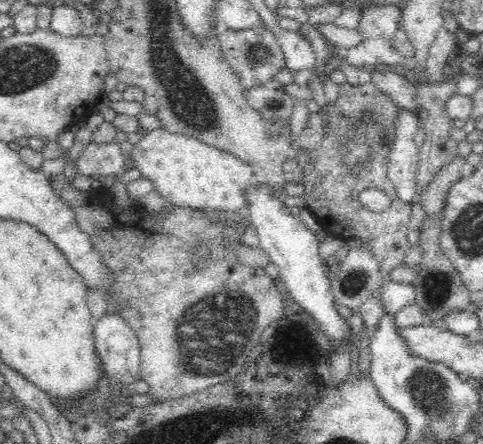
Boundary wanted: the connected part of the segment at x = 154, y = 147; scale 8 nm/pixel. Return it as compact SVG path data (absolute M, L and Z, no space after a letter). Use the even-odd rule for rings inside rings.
M164 126L144 134L130 148L130 158L134 168L142 174L142 178L150 180L152 188L168 200L168 206L174 208L190 208L200 212L244 212L246 204L242 196L242 186L246 182L256 180L252 166L242 162L232 152L206 144L196 136L176 132Z

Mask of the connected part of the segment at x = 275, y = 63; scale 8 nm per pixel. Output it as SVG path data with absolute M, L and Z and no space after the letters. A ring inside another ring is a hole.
M264 24L258 26L256 30L220 30L218 32L218 44L222 58L226 64L240 76L244 88L248 86L270 86L272 78L278 70L284 68L284 54L280 50L276 34L272 34Z

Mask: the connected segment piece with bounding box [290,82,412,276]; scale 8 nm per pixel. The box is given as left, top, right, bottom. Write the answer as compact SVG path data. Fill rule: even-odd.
M378 82L362 86L342 84L338 98L320 108L320 116L328 118L322 128L324 138L314 148L292 150L290 154L290 158L294 158L304 170L302 196L306 200L306 208L316 216L316 222L332 238L362 238L368 242L370 254L386 276L396 266L404 266L404 258L410 250L406 230L412 216L412 204L396 200L396 190L388 176L388 156L396 142L400 114L402 108L390 94L380 90ZM366 188L384 190L392 200L392 206L384 206L384 210L366 210L358 200L358 194Z

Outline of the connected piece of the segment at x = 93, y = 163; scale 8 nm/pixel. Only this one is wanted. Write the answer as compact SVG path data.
M92 142L78 158L72 158L74 172L82 176L120 176L126 168L124 152L120 150L120 144L96 144Z

